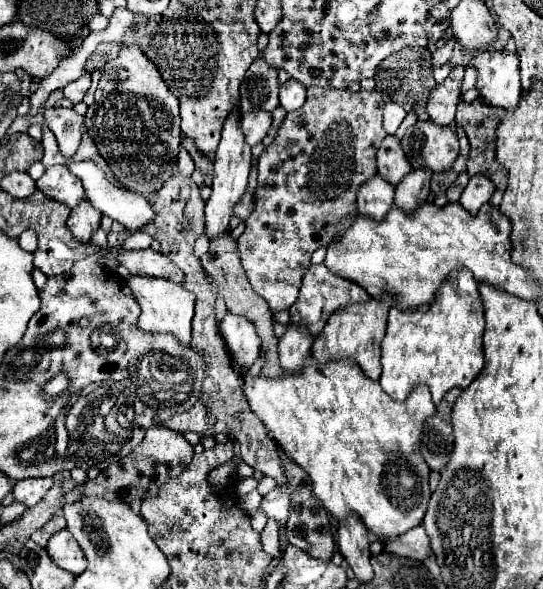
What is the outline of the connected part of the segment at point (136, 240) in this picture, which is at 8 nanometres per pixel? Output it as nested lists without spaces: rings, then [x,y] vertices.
[[[134,231],[122,245],[120,245],[120,251],[134,251],[134,249],[146,249],[150,247],[152,243],[152,237],[144,231]]]

